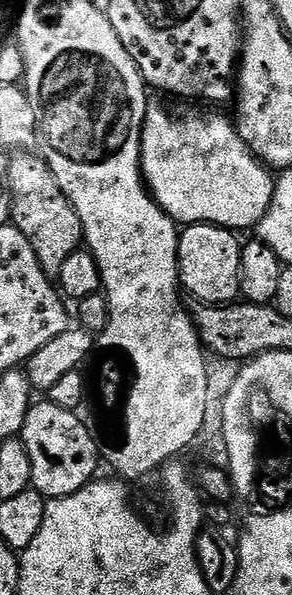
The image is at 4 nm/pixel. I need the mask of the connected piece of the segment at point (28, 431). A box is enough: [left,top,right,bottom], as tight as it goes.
[20,402,100,498]

